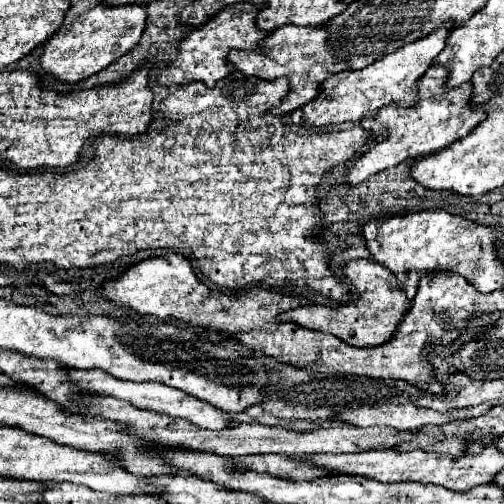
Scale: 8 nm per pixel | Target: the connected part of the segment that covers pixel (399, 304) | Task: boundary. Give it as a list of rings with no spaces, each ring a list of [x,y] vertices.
[[[352,260],[342,270],[346,274],[346,284],[352,288],[352,302],[340,306],[300,306],[284,312],[280,320],[290,320],[302,328],[318,330],[324,334],[334,334],[352,346],[380,346],[392,340],[402,316],[410,310],[410,300],[398,288],[392,272],[374,260]]]

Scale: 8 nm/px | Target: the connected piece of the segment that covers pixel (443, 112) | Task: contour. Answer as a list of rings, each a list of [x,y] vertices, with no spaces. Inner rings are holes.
[[[436,64],[418,82],[418,100],[420,102],[416,102],[414,106],[390,104],[388,108],[378,110],[376,120],[386,124],[388,138],[384,142],[374,144],[354,164],[354,168],[346,176],[348,184],[352,184],[352,186],[362,184],[368,176],[372,176],[376,172],[382,172],[386,168],[398,166],[406,158],[420,158],[420,156],[426,156],[426,154],[440,152],[440,150],[448,148],[452,142],[468,136],[484,120],[486,110],[484,108],[474,108],[470,104],[470,96],[472,96],[470,80],[466,84],[458,86],[458,88],[452,88],[450,92],[446,92],[446,88],[442,88],[444,82],[446,82],[446,68]]]

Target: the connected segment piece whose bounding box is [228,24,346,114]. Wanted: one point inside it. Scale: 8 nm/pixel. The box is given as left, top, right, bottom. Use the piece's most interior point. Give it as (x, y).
(302, 55)

